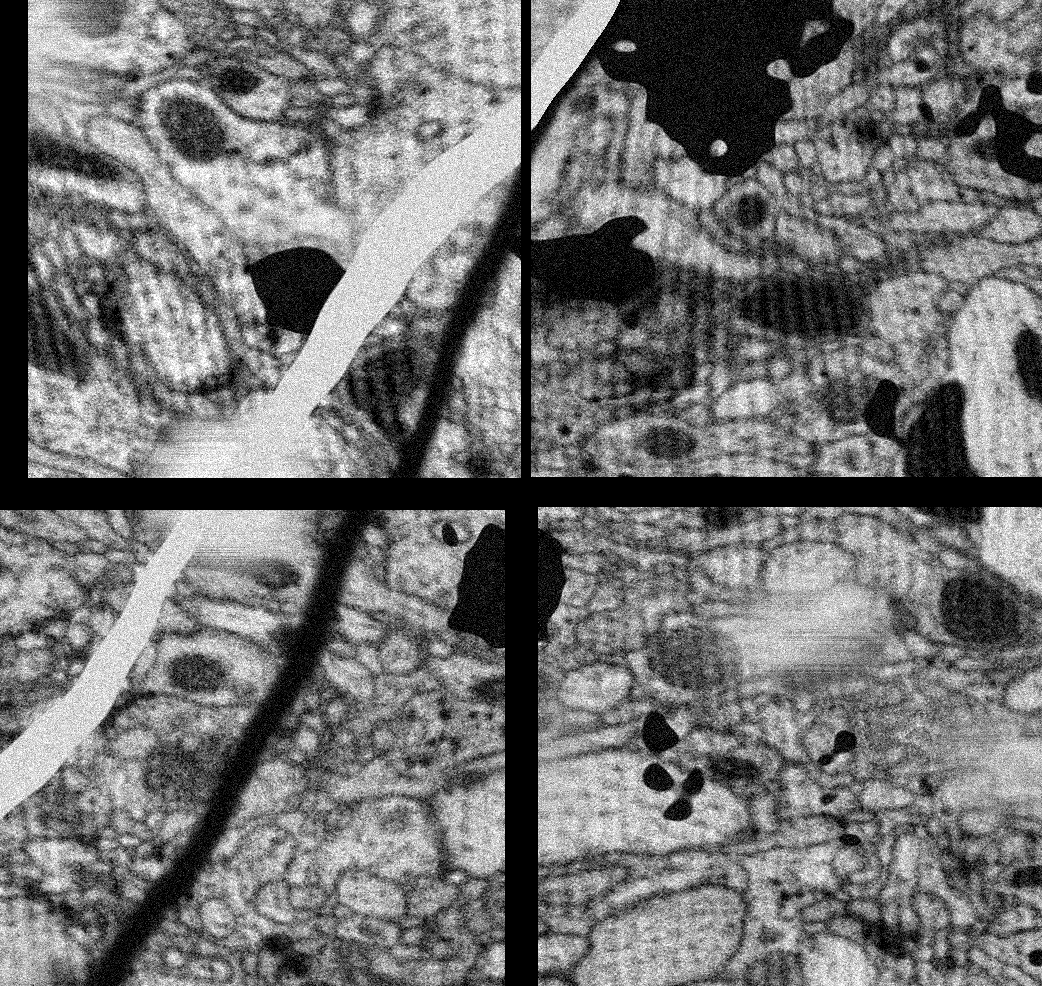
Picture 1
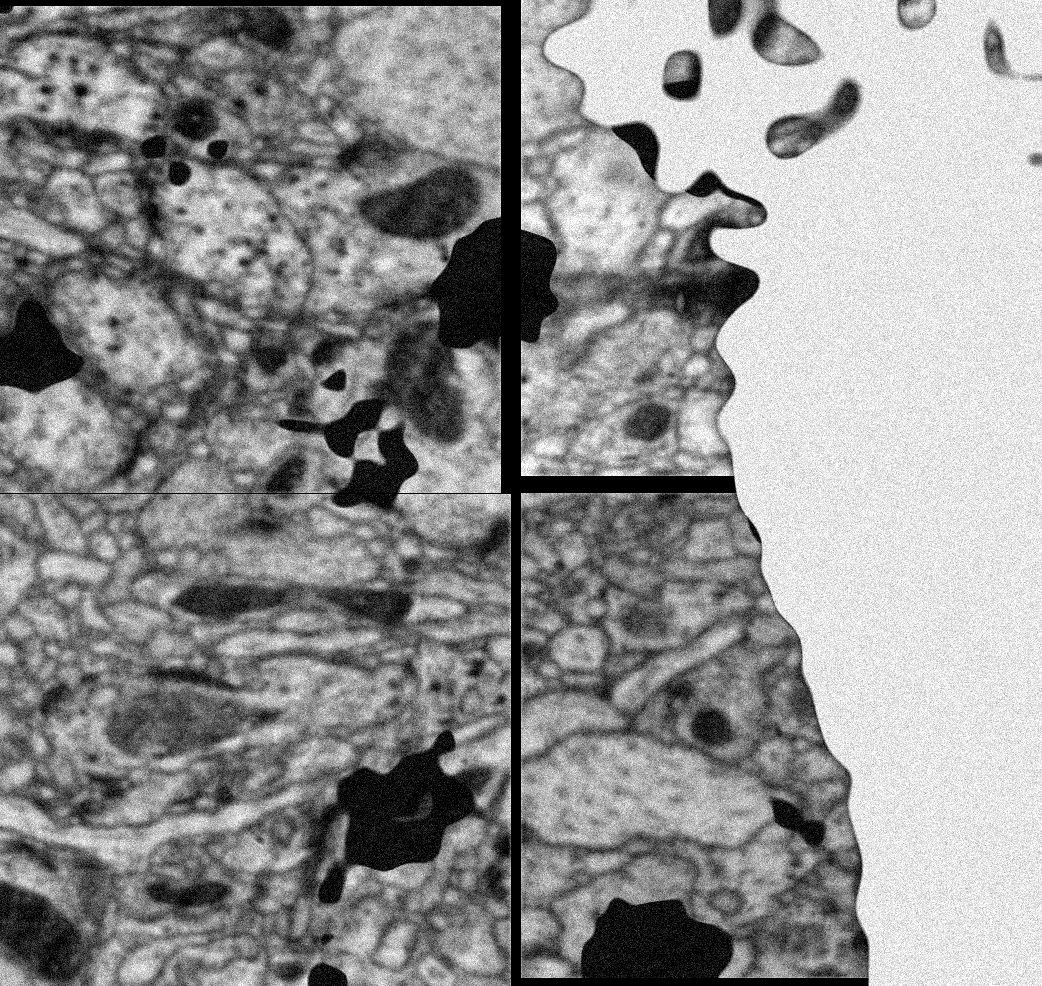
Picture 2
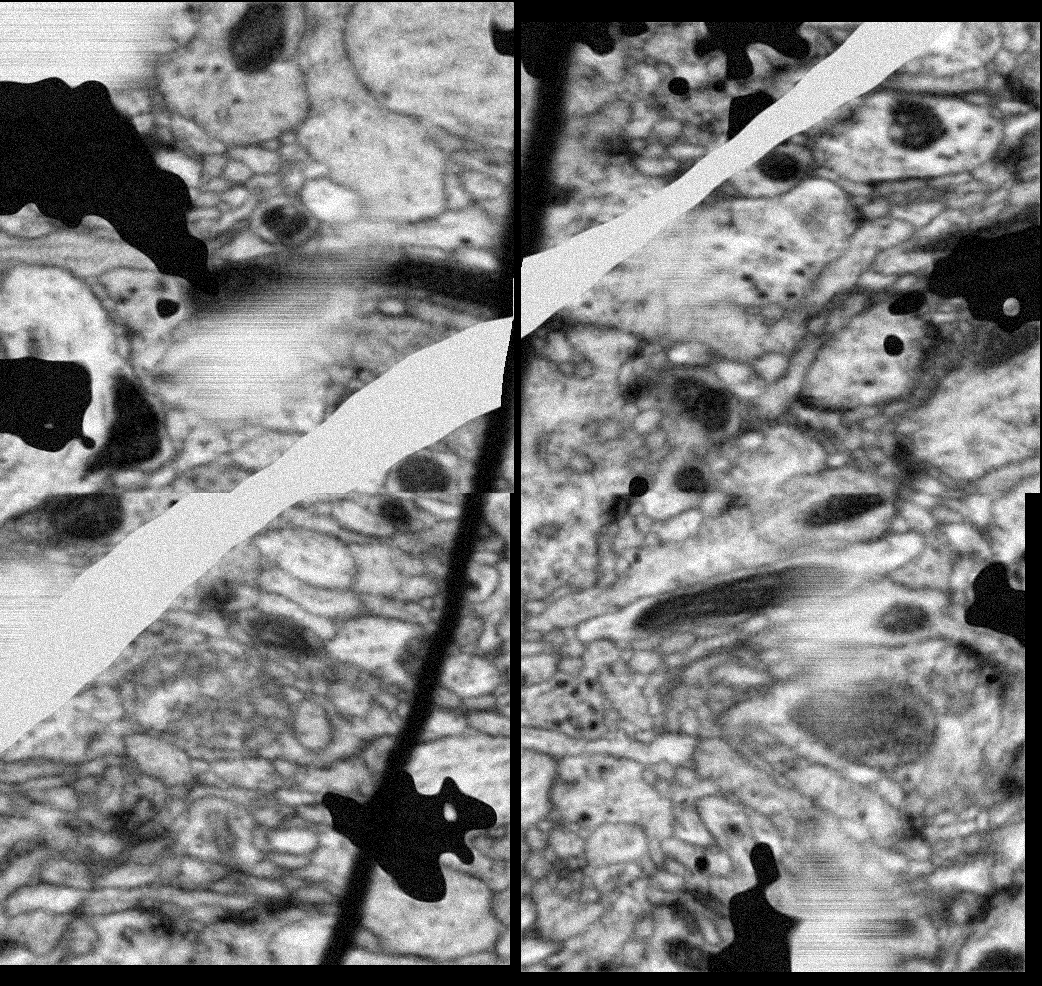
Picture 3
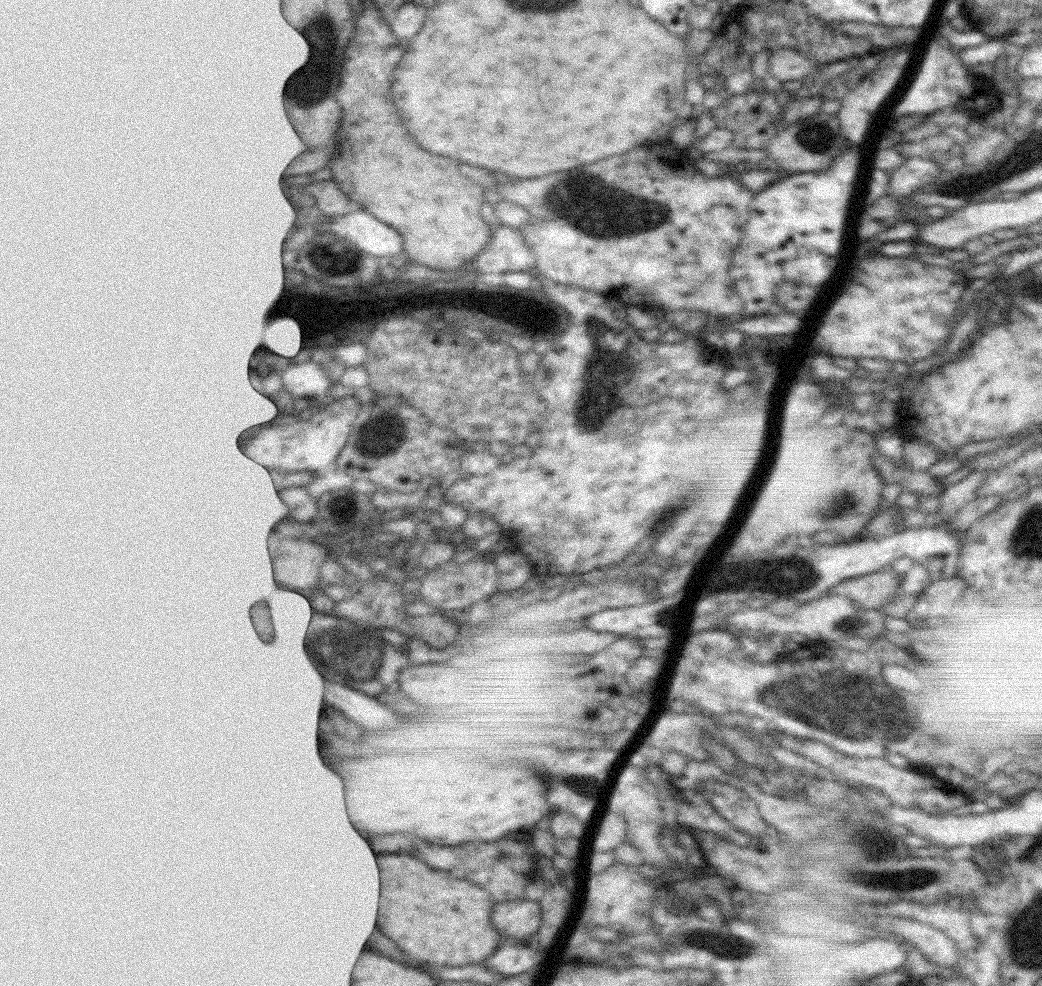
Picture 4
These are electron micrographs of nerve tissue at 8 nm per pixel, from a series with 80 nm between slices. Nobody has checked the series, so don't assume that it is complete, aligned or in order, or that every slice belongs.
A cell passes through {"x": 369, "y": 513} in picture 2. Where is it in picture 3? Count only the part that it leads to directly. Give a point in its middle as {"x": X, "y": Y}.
{"x": 661, "y": 501}

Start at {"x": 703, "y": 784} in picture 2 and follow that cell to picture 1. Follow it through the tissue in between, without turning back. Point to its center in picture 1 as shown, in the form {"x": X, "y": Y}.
{"x": 619, "y": 802}

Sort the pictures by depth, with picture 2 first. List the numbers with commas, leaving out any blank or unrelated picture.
2, 4, 3, 1

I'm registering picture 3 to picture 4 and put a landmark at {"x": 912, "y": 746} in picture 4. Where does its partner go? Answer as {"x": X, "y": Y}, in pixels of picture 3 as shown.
{"x": 908, "y": 774}

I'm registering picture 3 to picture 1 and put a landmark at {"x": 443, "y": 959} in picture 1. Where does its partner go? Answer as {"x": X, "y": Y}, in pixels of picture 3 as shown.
{"x": 564, "y": 900}

